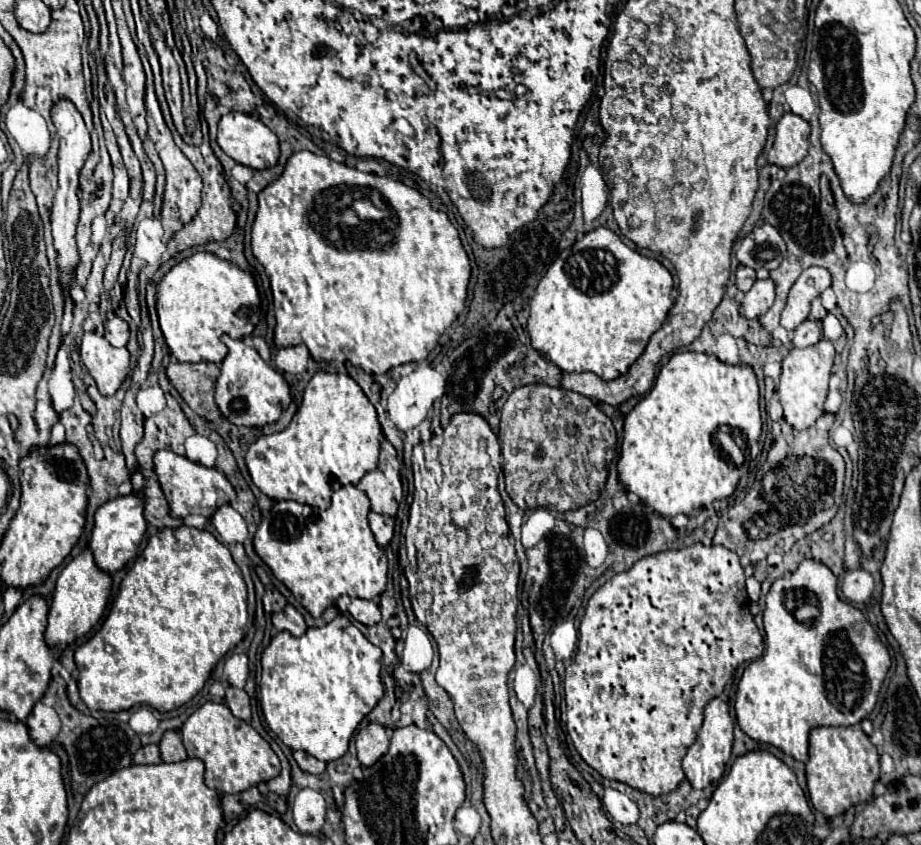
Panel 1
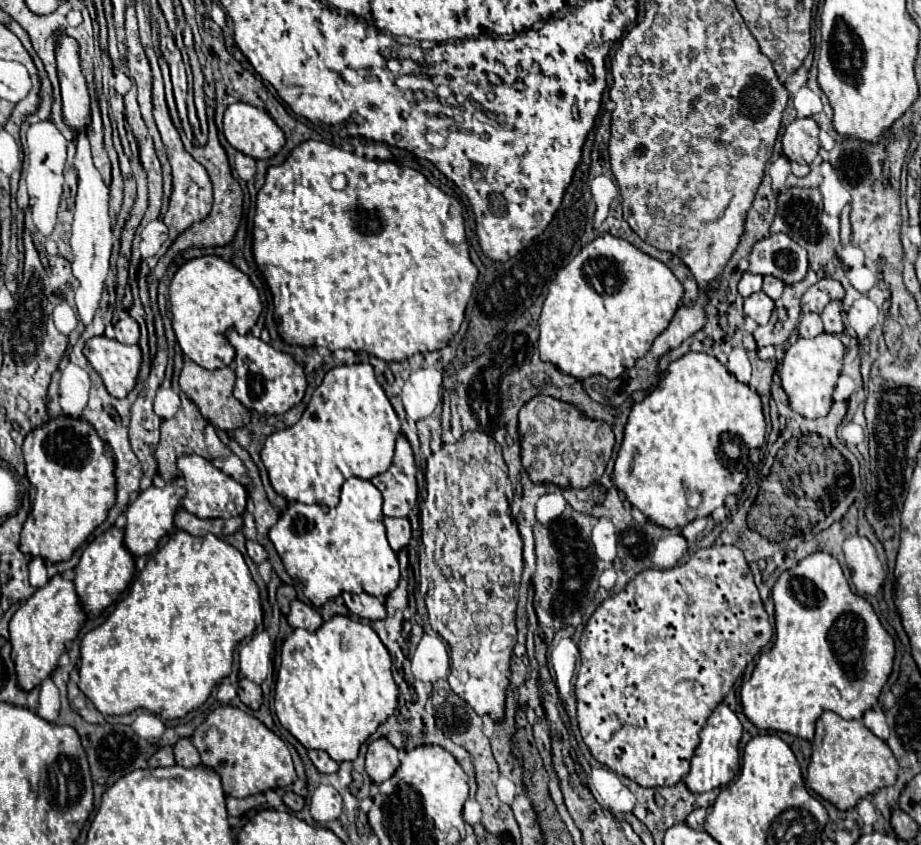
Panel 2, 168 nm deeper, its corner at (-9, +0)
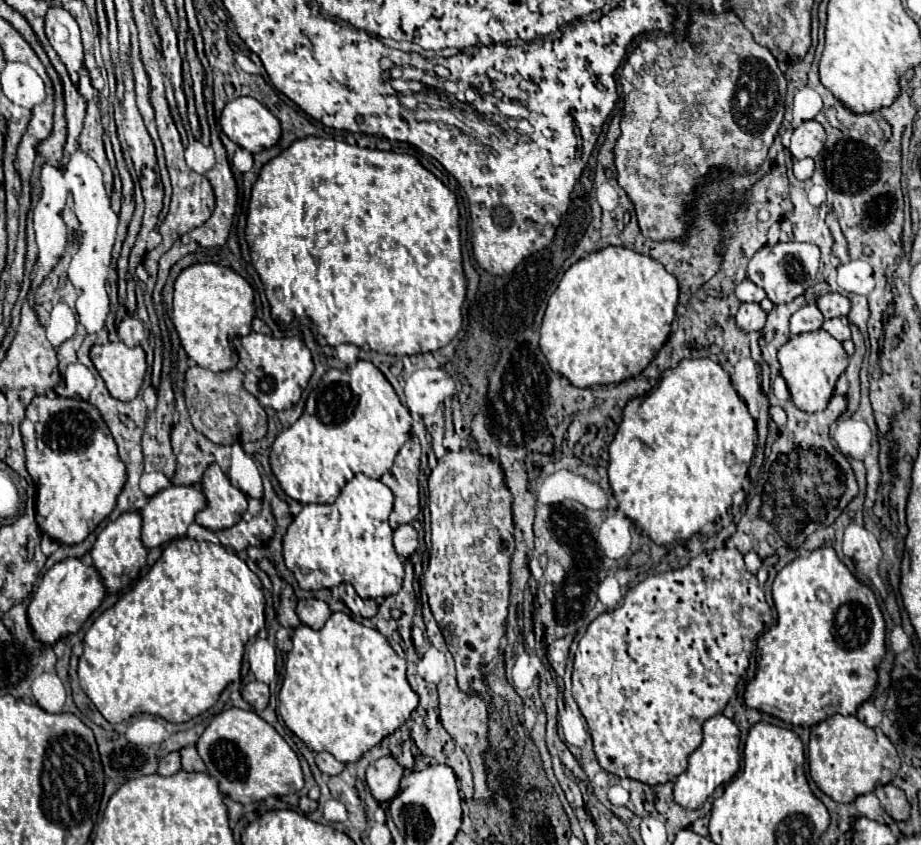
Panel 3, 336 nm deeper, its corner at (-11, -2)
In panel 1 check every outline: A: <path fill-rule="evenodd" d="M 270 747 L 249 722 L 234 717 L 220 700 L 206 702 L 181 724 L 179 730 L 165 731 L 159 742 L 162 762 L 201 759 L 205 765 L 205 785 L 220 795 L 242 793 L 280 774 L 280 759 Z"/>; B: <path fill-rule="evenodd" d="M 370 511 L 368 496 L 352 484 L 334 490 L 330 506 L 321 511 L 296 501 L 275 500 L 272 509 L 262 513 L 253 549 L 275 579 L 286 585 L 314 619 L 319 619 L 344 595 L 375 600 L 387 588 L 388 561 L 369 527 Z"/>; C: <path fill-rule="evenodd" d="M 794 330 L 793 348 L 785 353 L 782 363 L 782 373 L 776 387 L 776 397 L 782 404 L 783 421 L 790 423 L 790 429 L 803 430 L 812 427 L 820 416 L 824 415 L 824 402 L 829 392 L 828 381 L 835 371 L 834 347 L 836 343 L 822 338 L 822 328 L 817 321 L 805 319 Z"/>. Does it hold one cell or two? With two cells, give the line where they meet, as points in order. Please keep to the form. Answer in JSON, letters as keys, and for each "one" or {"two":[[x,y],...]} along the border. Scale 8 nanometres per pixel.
{"A":{"two":[[179,730],[183,744],[187,757]]},"B":"one","C":{"two":[[821,337],[809,346],[793,348]]}}

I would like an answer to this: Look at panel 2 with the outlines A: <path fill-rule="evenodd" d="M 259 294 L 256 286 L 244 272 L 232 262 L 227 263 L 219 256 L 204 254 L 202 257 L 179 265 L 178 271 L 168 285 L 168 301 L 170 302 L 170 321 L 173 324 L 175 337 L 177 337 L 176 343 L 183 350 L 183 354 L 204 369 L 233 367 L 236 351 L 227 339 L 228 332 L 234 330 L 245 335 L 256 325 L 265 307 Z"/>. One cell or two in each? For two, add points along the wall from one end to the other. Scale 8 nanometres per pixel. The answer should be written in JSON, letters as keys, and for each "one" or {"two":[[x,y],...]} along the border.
{"A":"one"}

